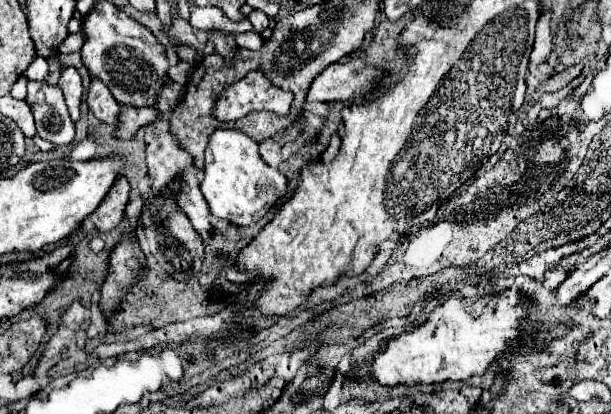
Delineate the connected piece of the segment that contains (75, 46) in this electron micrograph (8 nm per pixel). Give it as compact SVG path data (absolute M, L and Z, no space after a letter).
M79 32L79 34L69 34L69 36L65 38L65 42L59 46L59 54L79 52L79 50L81 50L81 46L83 46L83 42L85 42L85 38L83 38L83 34L81 34L81 32Z

